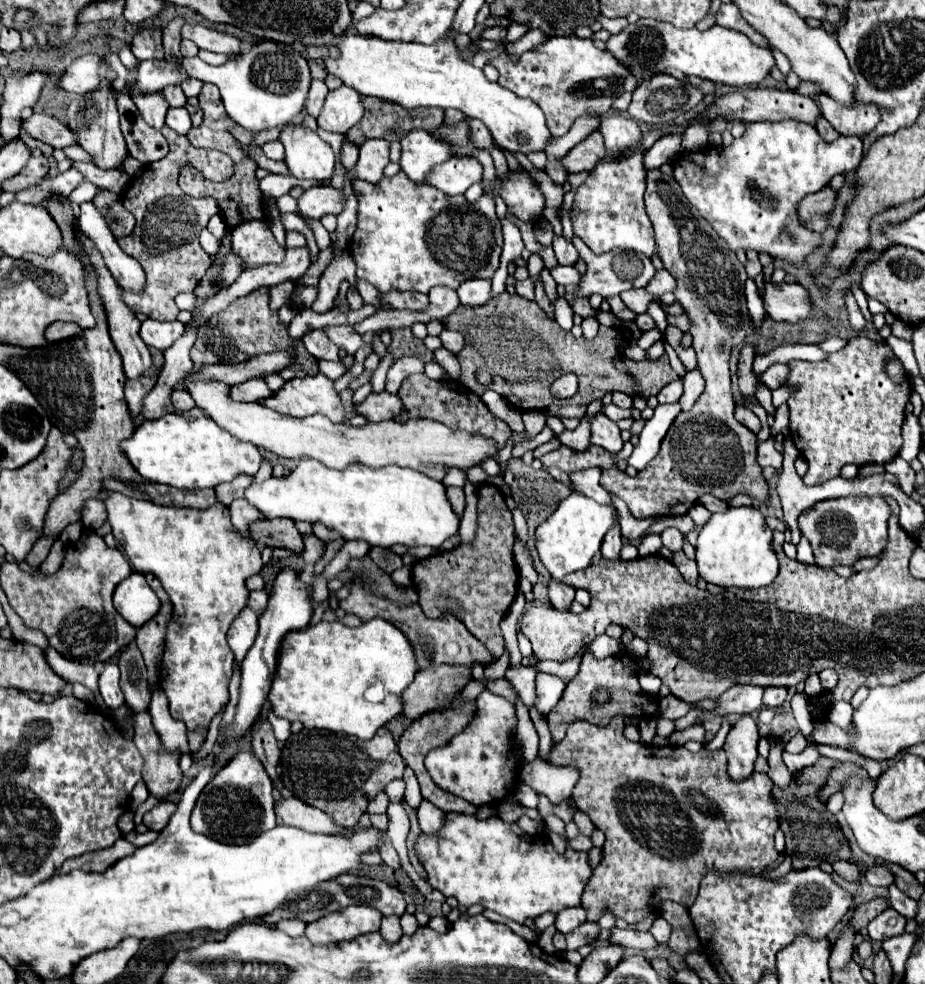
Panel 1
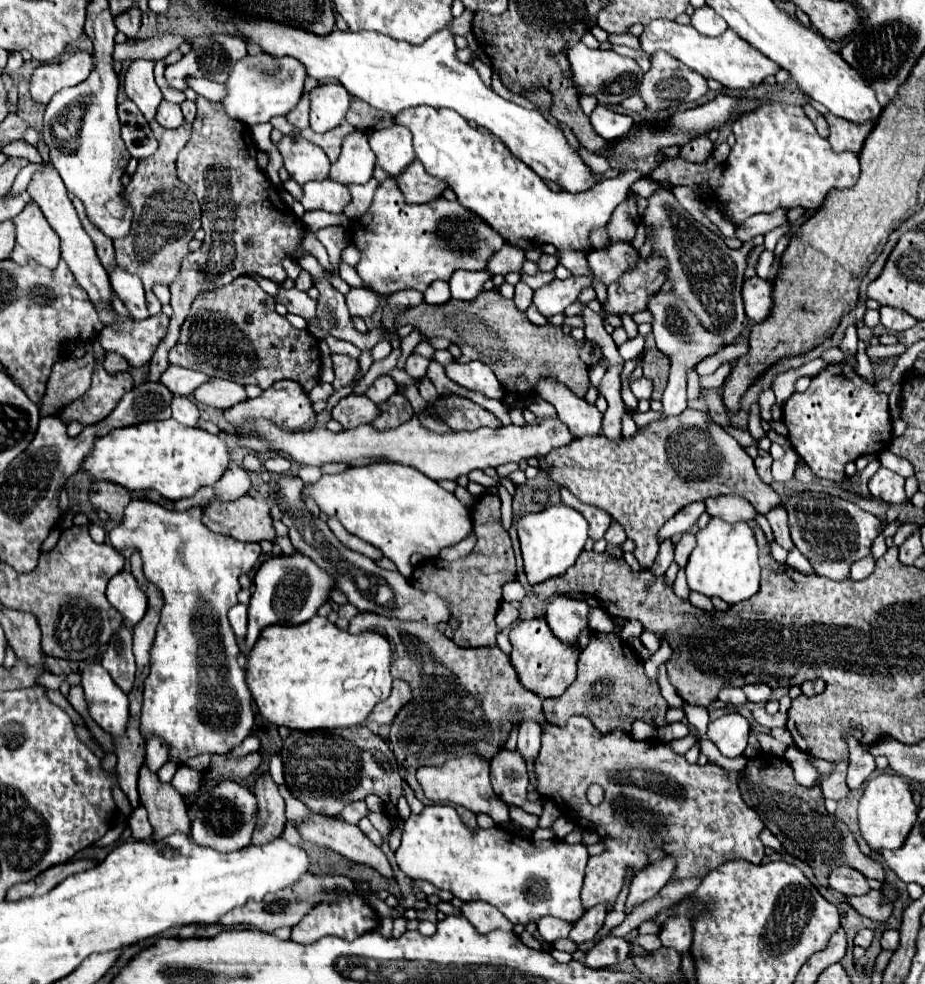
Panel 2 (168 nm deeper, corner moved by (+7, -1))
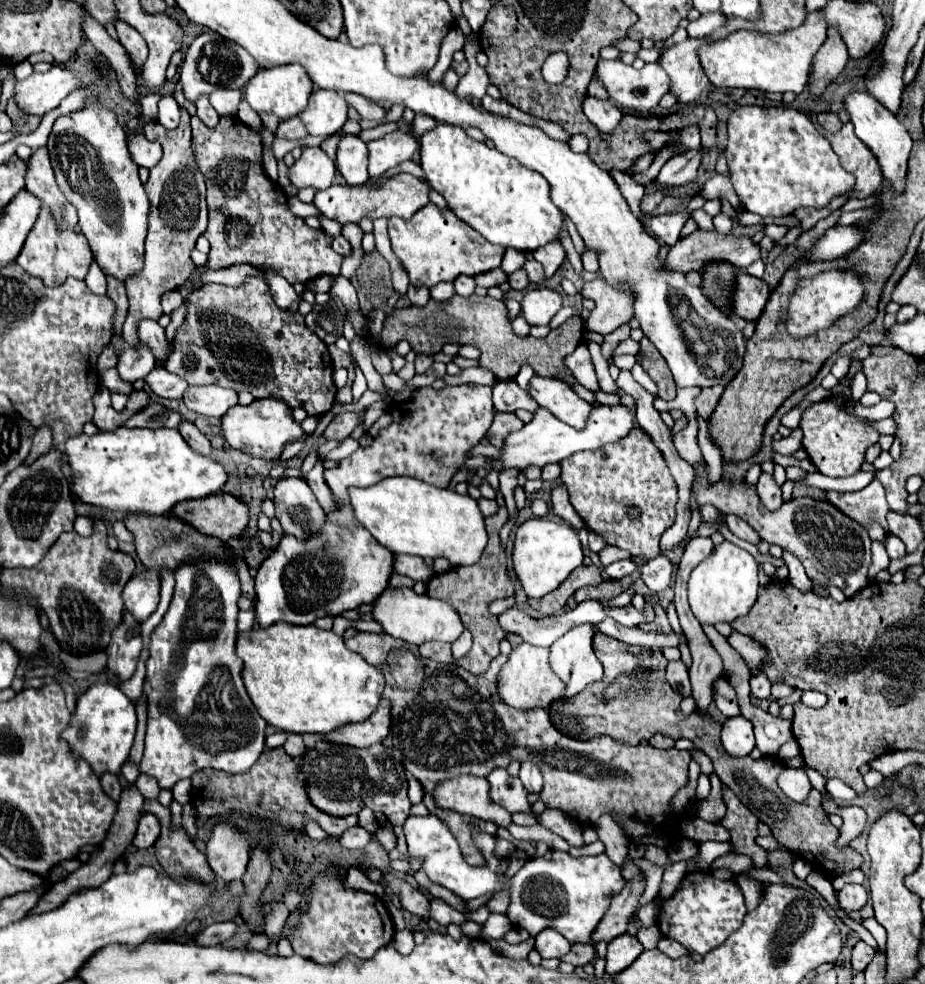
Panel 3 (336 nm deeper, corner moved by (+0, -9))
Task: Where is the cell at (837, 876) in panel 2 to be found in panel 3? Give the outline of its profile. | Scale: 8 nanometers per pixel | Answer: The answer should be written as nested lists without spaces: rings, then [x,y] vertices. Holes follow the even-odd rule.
[[[850,883],[850,885],[844,885],[844,889],[838,891],[838,903],[840,903],[842,909],[848,909],[848,911],[862,909],[866,905],[866,901],[868,901],[868,893],[862,885]]]

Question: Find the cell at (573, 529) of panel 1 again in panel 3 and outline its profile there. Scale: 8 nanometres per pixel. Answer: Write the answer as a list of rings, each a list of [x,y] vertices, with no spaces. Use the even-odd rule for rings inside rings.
[[[538,517],[528,519],[516,529],[512,561],[514,561],[514,571],[522,581],[526,595],[544,597],[550,591],[554,591],[578,565],[582,565],[584,553],[582,553],[578,529],[548,519],[538,519]]]

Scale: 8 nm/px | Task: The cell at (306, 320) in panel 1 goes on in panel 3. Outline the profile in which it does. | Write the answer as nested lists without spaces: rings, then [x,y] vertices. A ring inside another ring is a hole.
[[[408,287],[408,299],[416,307],[424,307],[430,301],[430,291],[424,287]]]

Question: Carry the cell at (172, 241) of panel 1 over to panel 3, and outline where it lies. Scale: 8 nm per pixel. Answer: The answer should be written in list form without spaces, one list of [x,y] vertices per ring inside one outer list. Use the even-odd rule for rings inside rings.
[[[182,109],[182,119],[178,129],[168,131],[158,123],[146,123],[144,135],[150,141],[158,141],[164,149],[164,155],[156,167],[150,169],[150,179],[144,185],[146,195],[150,199],[150,215],[148,215],[148,235],[146,235],[146,257],[144,269],[126,279],[126,291],[130,299],[130,313],[124,323],[124,339],[134,345],[136,343],[136,323],[144,317],[160,319],[162,305],[160,297],[168,289],[180,289],[182,283],[194,269],[190,259],[190,251],[196,245],[196,239],[204,233],[208,225],[206,211],[206,185],[200,175],[194,155],[192,155],[192,135],[190,135],[190,115]]]

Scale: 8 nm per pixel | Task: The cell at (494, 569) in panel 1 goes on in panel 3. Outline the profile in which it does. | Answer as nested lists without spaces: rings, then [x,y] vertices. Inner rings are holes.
[[[504,505],[498,509],[496,515],[485,518],[488,542],[478,563],[474,563],[470,567],[456,567],[456,569],[438,573],[426,583],[426,593],[430,597],[436,597],[436,599],[450,603],[460,613],[464,625],[472,631],[474,647],[468,651],[468,655],[464,655],[458,661],[464,669],[468,669],[472,673],[484,673],[490,667],[490,661],[500,653],[498,651],[500,641],[510,635],[510,633],[504,633],[504,629],[500,629],[498,617],[492,615],[488,609],[494,599],[506,599],[506,597],[514,595],[514,585],[512,585],[512,581],[508,577],[508,569],[506,569],[506,561],[508,561],[506,549],[500,543],[500,535],[498,535],[502,525],[506,523],[506,519],[508,519],[508,509]]]

